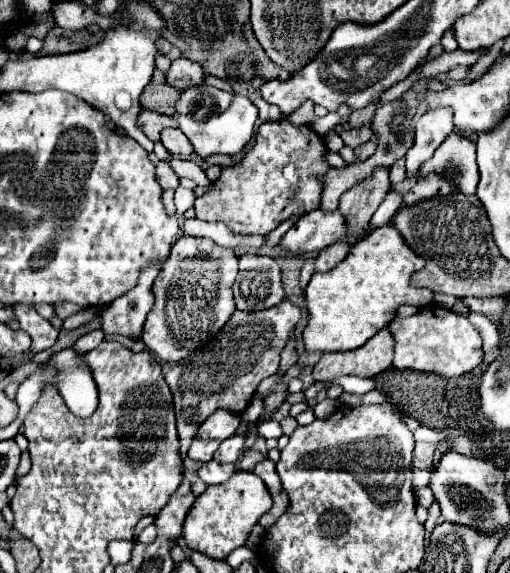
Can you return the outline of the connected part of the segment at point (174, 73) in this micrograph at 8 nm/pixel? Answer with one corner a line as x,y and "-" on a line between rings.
174,59
172,67
168,71
166,83
178,89
188,89
190,85
202,85
206,81
206,71
200,63
194,63
190,59

